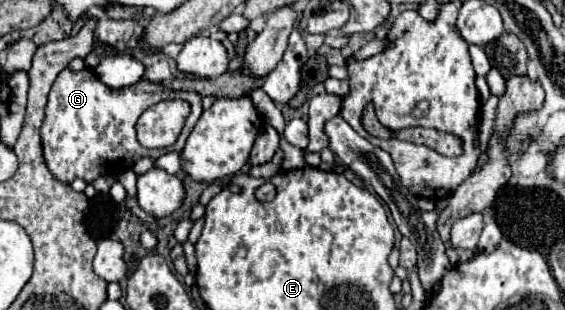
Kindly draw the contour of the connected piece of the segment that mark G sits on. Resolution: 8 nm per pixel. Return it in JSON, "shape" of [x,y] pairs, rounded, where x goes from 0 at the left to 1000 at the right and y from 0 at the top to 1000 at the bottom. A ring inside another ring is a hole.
{"shape":[[[115,216],[97,255],[80,345],[80,384],[73,403],[76,506],[90,565],[115,597],[122,597],[136,571],[150,590],[165,590],[179,565],[214,565],[232,545],[250,506],[278,513],[292,494],[320,487],[338,416],[352,390],[356,358],[356,306],[349,306],[345,294],[303,294],[285,268],[271,268],[257,248],[239,274],[196,287],[172,248],[165,223],[150,216],[143,229],[126,229],[122,216]],[[288,319],[327,319],[338,332],[338,365],[306,474],[257,481],[239,442],[239,390],[267,332],[281,332]]]}

